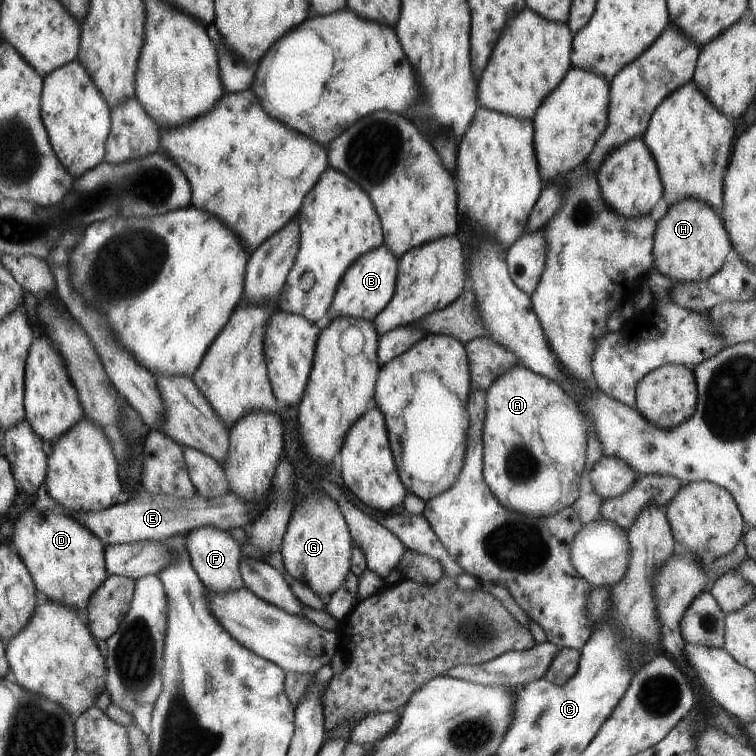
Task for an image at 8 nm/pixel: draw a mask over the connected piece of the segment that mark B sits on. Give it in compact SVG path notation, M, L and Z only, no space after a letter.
M386 243L376 250L362 254L344 273L338 284L324 322L330 324L334 318L357 318L372 322L388 306L397 283L397 258L388 250Z

